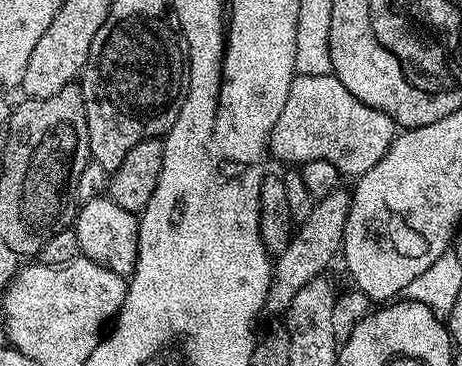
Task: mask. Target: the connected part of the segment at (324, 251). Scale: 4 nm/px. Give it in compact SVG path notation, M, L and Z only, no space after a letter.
M340 190L327 197L316 200L309 218L294 229L289 246L274 261L271 274L271 285L267 291L266 311L286 313L293 302L297 290L305 286L305 282L322 277L323 272L331 264L331 259L340 255L345 234L345 222L351 209L350 191Z

